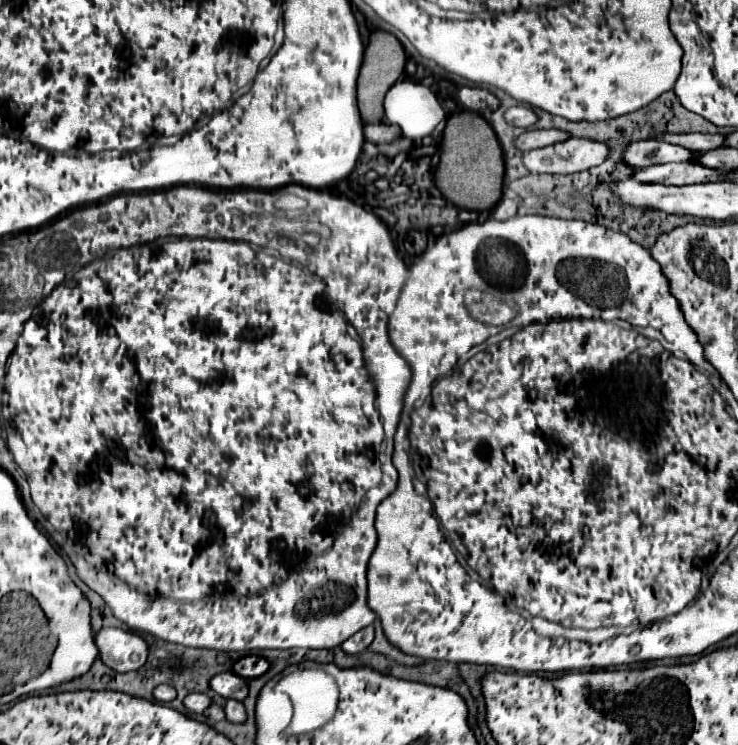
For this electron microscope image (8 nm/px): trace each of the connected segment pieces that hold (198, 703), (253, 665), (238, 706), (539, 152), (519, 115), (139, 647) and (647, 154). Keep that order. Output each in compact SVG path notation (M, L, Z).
M189 693L185 699L183 699L183 705L187 711L191 713L203 713L209 705L211 705L211 699L203 693Z
M247 655L247 657L241 657L239 661L233 663L233 673L241 675L243 679L259 677L267 669L269 669L269 663L263 657L259 657L259 655Z
M227 699L225 705L225 719L231 721L231 723L243 723L245 721L245 707L241 701L235 701L235 699Z
M569 137L561 143L525 151L523 165L531 173L575 173L593 165L601 165L607 155L609 149L603 143Z
M511 107L511 109L507 109L503 113L503 117L505 117L505 121L509 125L515 125L515 127L529 127L529 125L533 125L537 121L535 113L531 109L527 109L527 107Z
M101 629L95 633L101 659L107 667L119 673L137 671L145 665L149 647L143 637L125 629Z
M633 141L625 147L623 161L631 167L647 167L647 165L657 165L657 163L689 163L695 157L693 151L683 149L679 145L671 145L665 141Z

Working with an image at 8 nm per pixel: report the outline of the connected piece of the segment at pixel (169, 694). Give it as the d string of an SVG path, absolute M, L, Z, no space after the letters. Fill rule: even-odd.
M159 685L159 687L155 687L155 691L153 691L153 697L155 697L155 701L159 701L159 703L169 703L171 699L175 699L175 695L177 695L177 691L175 691L171 685Z

